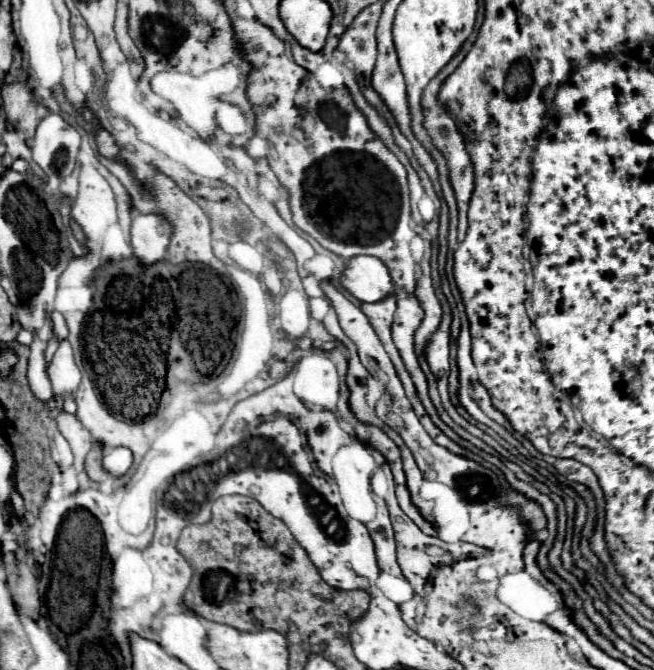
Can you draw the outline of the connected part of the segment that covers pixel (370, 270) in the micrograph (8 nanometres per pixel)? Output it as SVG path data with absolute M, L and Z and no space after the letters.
M356 255L340 275L342 287L364 303L374 303L392 293L392 279L386 265L370 255Z

